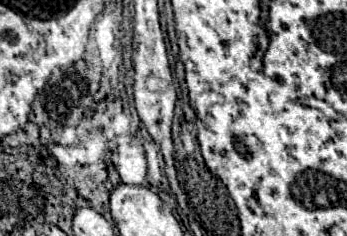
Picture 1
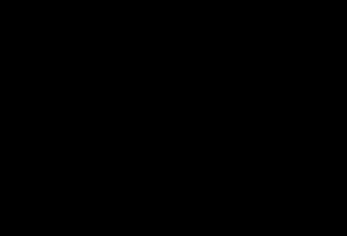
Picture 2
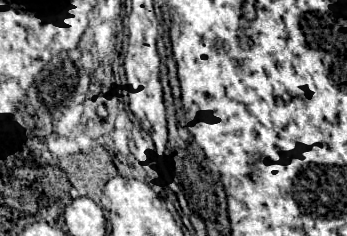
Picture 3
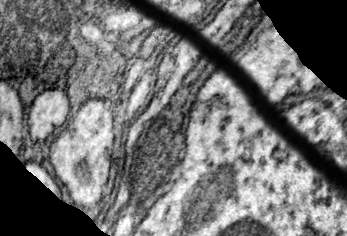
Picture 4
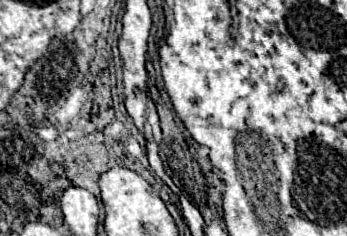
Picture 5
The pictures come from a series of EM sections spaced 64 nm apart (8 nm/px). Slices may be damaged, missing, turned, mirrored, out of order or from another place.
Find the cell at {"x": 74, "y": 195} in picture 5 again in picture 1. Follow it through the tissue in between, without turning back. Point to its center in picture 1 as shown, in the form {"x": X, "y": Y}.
{"x": 92, "y": 233}

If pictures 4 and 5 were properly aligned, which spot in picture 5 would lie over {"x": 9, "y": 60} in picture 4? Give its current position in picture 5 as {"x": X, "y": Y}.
{"x": 18, "y": 208}

